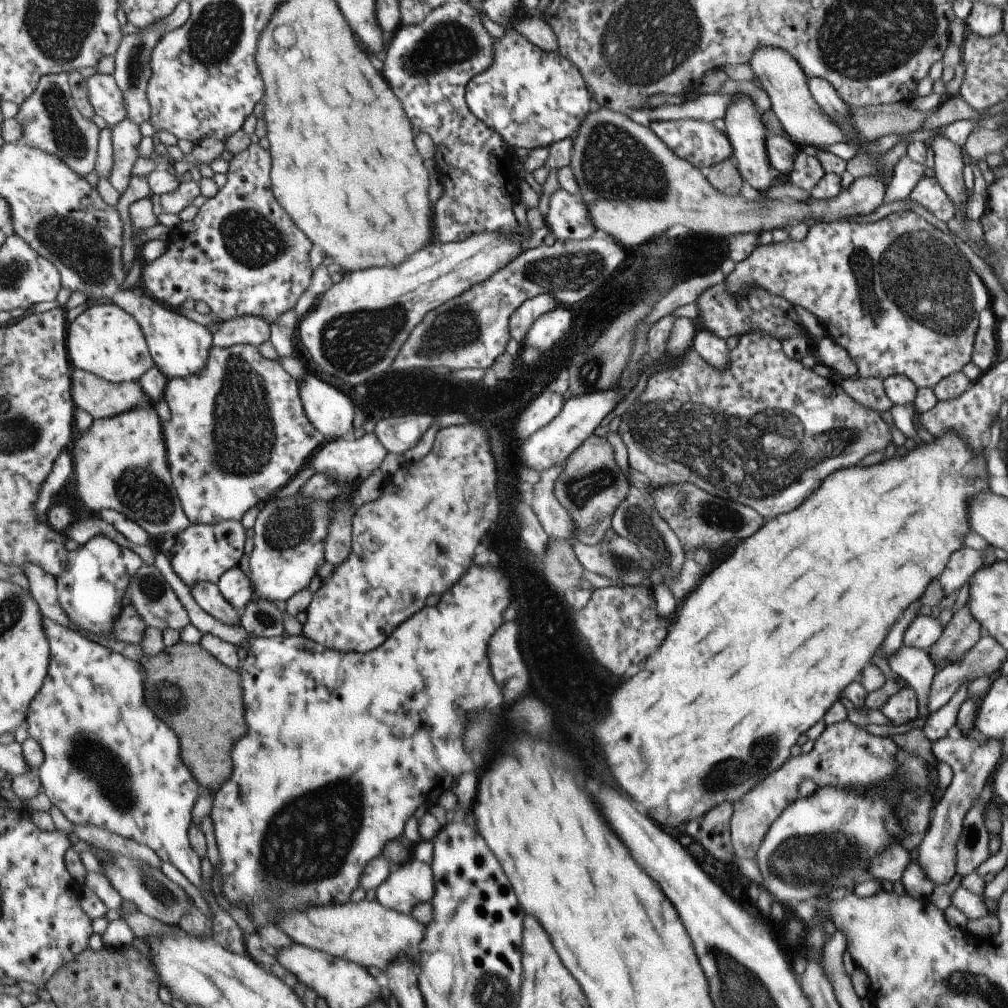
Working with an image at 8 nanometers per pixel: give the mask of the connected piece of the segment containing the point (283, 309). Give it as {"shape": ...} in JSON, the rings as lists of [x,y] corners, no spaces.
{"shape":[[[253,142],[247,149],[234,155],[233,159],[229,162],[229,169],[227,172],[228,181],[224,187],[218,189],[216,195],[208,198],[201,206],[200,213],[193,222],[183,222],[180,224],[179,229],[171,232],[169,236],[167,252],[160,256],[157,260],[150,263],[145,263],[144,270],[142,272],[141,284],[145,288],[145,292],[151,295],[156,301],[165,303],[175,309],[180,308],[181,304],[185,300],[191,300],[191,298],[197,301],[203,301],[209,304],[212,308],[212,312],[219,316],[222,321],[228,321],[229,319],[236,319],[242,316],[264,316],[266,320],[270,320],[275,323],[279,320],[281,315],[295,308],[298,305],[299,299],[305,291],[311,286],[312,278],[314,277],[313,270],[309,266],[309,252],[313,248],[314,242],[309,240],[309,237],[303,230],[298,227],[293,217],[281,206],[280,201],[274,195],[272,189],[272,152],[261,146],[261,144]]]}

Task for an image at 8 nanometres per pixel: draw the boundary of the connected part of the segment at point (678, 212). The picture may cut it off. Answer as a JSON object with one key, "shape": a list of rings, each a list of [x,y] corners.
{"shape":[[[599,107],[595,112],[585,115],[583,122],[572,138],[571,166],[573,178],[579,187],[579,196],[588,210],[590,221],[596,230],[608,232],[621,246],[637,246],[651,236],[661,236],[671,226],[685,226],[697,234],[730,237],[734,234],[761,233],[773,228],[789,229],[799,222],[807,220],[819,223],[839,221],[841,218],[871,214],[882,203],[886,186],[868,175],[855,179],[848,187],[841,189],[830,199],[816,199],[809,196],[805,201],[782,202],[779,199],[748,200],[739,193],[719,194],[707,182],[707,179],[690,162],[680,159],[667,148],[653,131],[644,124],[643,119],[634,119],[612,109]]]}

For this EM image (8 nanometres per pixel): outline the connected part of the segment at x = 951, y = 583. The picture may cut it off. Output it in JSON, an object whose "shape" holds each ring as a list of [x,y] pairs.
{"shape":[[[961,547],[957,552],[953,552],[945,565],[945,570],[936,580],[944,597],[957,594],[957,590],[982,566],[983,559],[984,554],[981,551],[970,547]]]}

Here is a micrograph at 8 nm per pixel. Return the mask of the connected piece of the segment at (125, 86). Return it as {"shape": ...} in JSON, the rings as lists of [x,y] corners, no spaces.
{"shape":[[[189,1],[179,3],[170,17],[161,20],[152,28],[139,29],[140,33],[137,35],[125,35],[118,51],[114,55],[116,58],[116,71],[113,76],[116,78],[117,84],[124,94],[123,105],[125,105],[128,110],[128,117],[134,120],[138,125],[152,118],[152,106],[148,99],[148,86],[152,75],[151,59],[153,49],[159,40],[161,40],[163,33],[179,28],[187,22],[191,11],[192,4],[189,4]]]}

